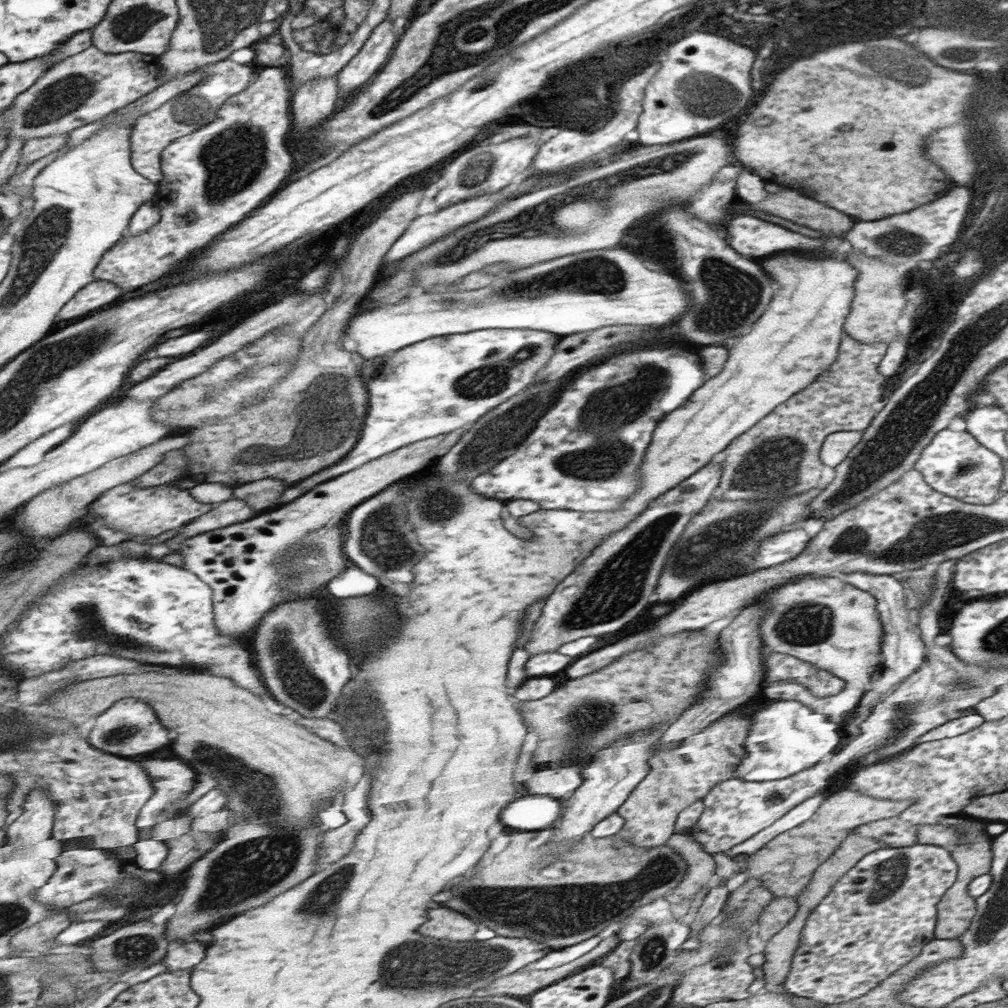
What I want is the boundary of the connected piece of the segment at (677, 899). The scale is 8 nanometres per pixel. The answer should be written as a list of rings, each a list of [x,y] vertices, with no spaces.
[[[673,834],[667,842],[670,847],[674,847],[688,864],[688,871],[681,883],[664,898],[670,903],[670,910],[673,916],[680,920],[681,917],[686,915],[692,908],[692,901],[699,893],[706,894],[703,890],[708,887],[709,884],[713,884],[716,880],[716,867],[714,858],[710,853],[707,853],[702,849],[702,845],[698,841],[694,840],[690,834],[688,835],[676,835]]]

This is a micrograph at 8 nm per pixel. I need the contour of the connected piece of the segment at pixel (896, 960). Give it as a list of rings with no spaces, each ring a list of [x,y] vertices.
[[[917,843],[904,848],[884,847],[864,855],[857,865],[838,880],[838,883],[833,886],[833,890],[806,920],[806,928],[803,930],[806,931],[806,942],[802,942],[802,950],[798,950],[798,958],[794,958],[794,974],[790,974],[790,978],[786,978],[786,991],[798,997],[806,997],[822,1002],[826,1006],[836,1006],[865,997],[866,993],[882,984],[882,981],[892,976],[892,973],[896,973],[902,969],[902,966],[910,964],[910,961],[918,957],[918,953],[922,952],[926,945],[935,940],[936,904],[942,902],[942,898],[945,897],[944,892],[948,892],[951,886],[956,884],[956,881],[957,862],[952,857],[951,850],[943,846]]]

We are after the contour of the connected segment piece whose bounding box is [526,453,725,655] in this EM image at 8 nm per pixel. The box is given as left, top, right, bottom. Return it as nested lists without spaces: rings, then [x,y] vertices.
[[[719,453],[708,465],[704,466],[698,472],[694,473],[685,481],[668,490],[666,494],[656,497],[650,501],[650,505],[634,518],[631,524],[625,528],[612,533],[606,537],[580,565],[566,577],[564,581],[557,584],[554,592],[548,595],[542,609],[540,618],[534,624],[534,630],[530,634],[530,642],[526,644],[526,651],[532,654],[540,652],[552,652],[558,646],[574,641],[584,636],[602,636],[602,634],[612,634],[618,632],[624,624],[632,622],[652,600],[650,596],[656,590],[658,578],[661,578],[660,572],[664,568],[664,562],[674,550],[676,540],[682,536],[686,524],[691,522],[694,516],[706,506],[706,502],[716,492],[718,483],[722,478],[722,462],[725,458],[724,453]]]

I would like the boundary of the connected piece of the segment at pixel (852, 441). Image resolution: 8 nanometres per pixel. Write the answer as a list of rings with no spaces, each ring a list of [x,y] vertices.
[[[840,431],[829,434],[821,447],[820,458],[825,466],[838,466],[848,458],[850,450],[862,440],[863,431]]]

